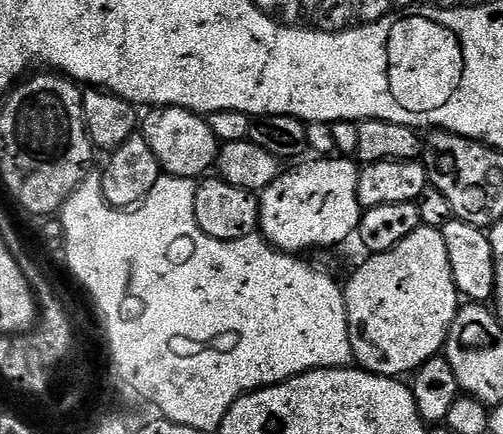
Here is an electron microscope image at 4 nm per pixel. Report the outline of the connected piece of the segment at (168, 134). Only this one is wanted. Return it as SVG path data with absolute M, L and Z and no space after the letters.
M152 108L149 113L145 120L143 117L142 134L167 175L196 180L207 177L215 169L221 143L201 113L188 108Z

